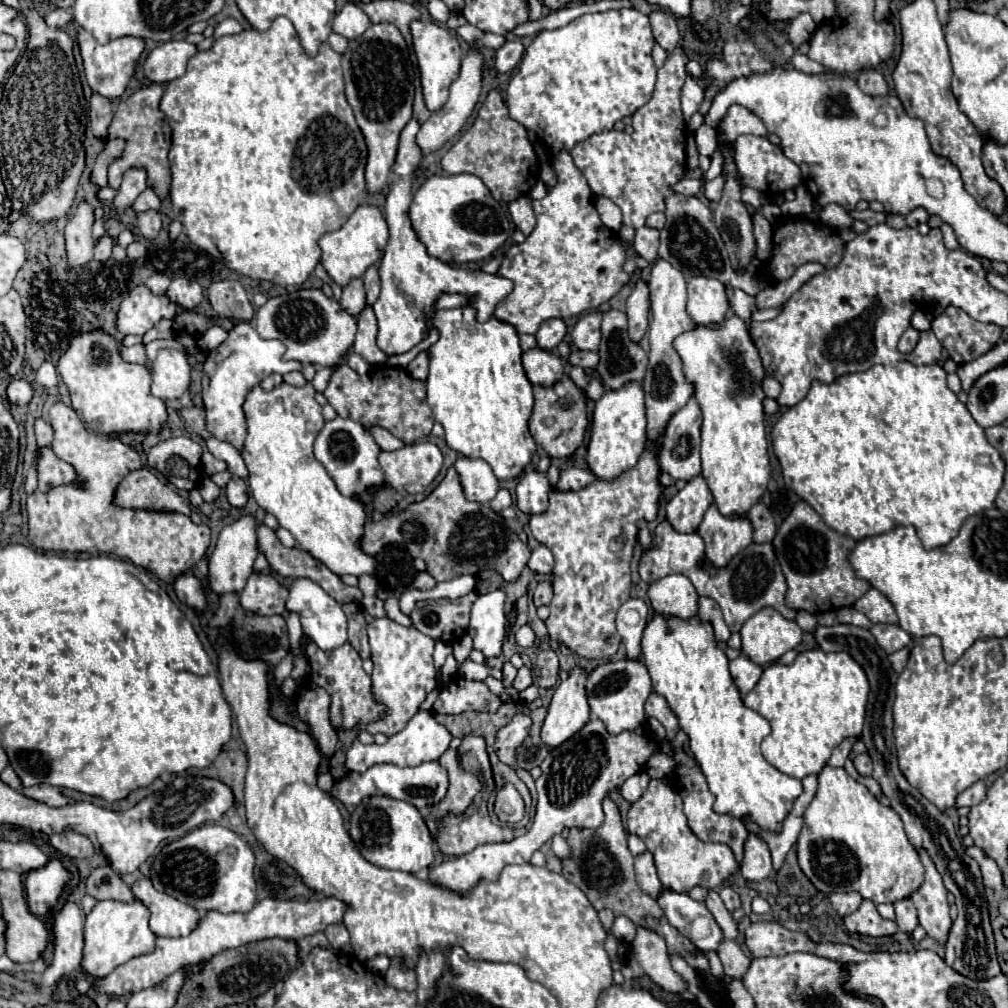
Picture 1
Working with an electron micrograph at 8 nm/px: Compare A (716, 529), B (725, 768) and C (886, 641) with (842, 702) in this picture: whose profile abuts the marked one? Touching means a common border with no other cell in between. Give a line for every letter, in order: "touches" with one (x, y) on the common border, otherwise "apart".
A: apart
B: touches (764, 738)
C: apart

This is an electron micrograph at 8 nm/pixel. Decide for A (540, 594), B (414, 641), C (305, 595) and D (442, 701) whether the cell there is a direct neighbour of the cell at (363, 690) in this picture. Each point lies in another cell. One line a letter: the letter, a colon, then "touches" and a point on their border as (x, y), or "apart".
A: apart
B: touches (379, 701)
C: touches (326, 650)
D: apart

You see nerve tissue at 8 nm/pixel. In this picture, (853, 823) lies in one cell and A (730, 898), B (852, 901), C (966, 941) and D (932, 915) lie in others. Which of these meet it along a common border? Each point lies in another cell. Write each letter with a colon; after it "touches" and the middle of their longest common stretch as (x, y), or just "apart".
A: apart
B: touches (847, 892)
C: touches (903, 826)
D: touches (923, 872)

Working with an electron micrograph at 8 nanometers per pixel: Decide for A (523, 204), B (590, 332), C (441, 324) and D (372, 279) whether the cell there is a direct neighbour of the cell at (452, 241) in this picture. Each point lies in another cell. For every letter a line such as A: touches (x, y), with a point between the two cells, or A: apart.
A: touches (508, 215)
B: apart
C: apart
D: apart

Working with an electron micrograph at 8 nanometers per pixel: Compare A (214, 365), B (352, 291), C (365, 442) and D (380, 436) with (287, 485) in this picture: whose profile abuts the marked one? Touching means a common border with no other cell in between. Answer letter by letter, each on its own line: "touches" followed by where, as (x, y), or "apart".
A: touches (244, 415)
B: apart
C: touches (326, 469)
D: apart

